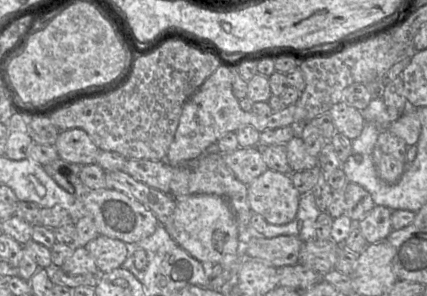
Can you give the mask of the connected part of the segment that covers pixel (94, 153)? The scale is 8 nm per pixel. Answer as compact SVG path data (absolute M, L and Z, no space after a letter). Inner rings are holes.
M82 129L60 131L54 146L59 158L80 166L97 163L100 151Z

